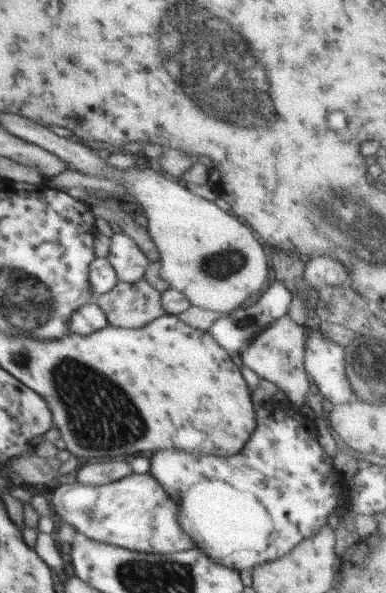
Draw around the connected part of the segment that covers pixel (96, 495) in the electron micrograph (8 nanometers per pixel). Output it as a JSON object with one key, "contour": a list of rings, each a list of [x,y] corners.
{"contour":[[[133,473],[106,485],[62,480],[55,486],[50,502],[54,513],[65,523],[64,526],[75,528],[91,540],[145,554],[175,554],[196,548],[175,518],[177,500],[167,496],[151,473]]]}

